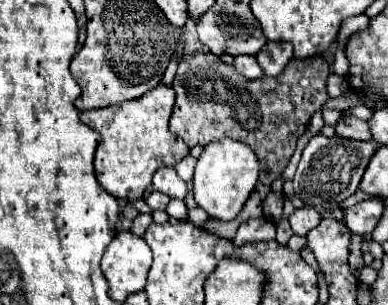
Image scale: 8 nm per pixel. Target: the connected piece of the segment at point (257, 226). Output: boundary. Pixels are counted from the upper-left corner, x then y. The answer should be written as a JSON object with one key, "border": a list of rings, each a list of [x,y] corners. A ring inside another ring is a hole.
{"border":[[[258,217],[258,219],[244,221],[238,227],[232,243],[236,243],[236,247],[242,247],[246,243],[258,243],[258,241],[270,241],[270,239],[276,239],[276,223],[266,217]]]}

